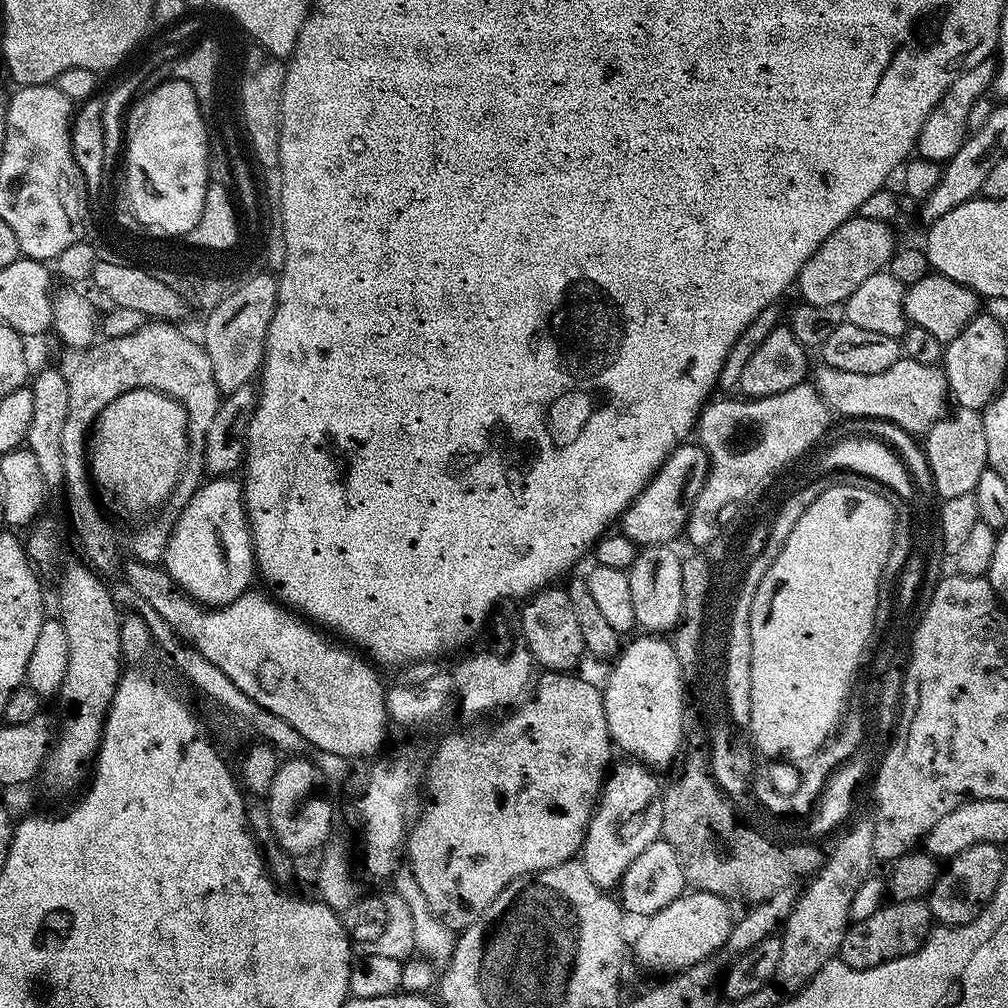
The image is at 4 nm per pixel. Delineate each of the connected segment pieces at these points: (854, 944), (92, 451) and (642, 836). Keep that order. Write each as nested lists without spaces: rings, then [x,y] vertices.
[[[924,900],[888,902],[874,910],[870,918],[849,923],[838,958],[851,968],[873,968],[917,952],[933,927],[932,911]]]
[[[135,388],[110,402],[102,414],[98,414],[86,445],[86,461],[90,480],[97,489],[116,496],[116,500],[128,512],[148,512],[159,509],[172,495],[178,474],[186,467],[184,455],[188,452],[188,415],[186,410],[165,392],[149,388]]]
[[[639,762],[632,764],[617,763],[609,771],[604,787],[600,789],[600,799],[592,811],[592,821],[588,831],[584,833],[582,862],[586,866],[586,874],[594,878],[600,888],[612,890],[626,874],[630,862],[650,846],[650,842],[661,839],[662,833],[662,780],[648,765]]]

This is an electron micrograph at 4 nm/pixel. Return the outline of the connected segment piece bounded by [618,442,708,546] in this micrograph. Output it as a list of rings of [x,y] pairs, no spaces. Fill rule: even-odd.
[[[688,442],[677,443],[676,447],[668,453],[660,469],[652,475],[648,485],[636,495],[635,500],[624,511],[624,515],[619,517],[619,531],[637,546],[671,545],[672,539],[679,532],[681,535],[685,531],[688,514],[692,511],[694,502],[708,477],[708,455],[699,443],[684,443]]]

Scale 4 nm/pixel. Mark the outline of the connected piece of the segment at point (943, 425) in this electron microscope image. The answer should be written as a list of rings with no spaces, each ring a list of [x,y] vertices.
[[[957,407],[949,411],[944,419],[928,429],[923,437],[922,447],[933,476],[935,495],[941,501],[975,493],[978,478],[982,478],[988,467],[984,418],[977,409]]]

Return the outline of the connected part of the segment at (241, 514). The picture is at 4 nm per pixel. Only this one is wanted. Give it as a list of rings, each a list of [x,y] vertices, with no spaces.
[[[217,476],[215,478],[205,479],[205,484],[197,490],[196,493],[192,492],[189,495],[189,502],[186,503],[185,508],[181,510],[180,516],[173,526],[173,530],[169,535],[169,540],[165,546],[164,557],[162,559],[162,567],[167,572],[169,578],[176,583],[177,588],[181,592],[185,592],[187,596],[191,596],[193,600],[205,606],[223,606],[234,602],[244,592],[249,591],[250,585],[248,584],[254,580],[254,573],[257,571],[256,566],[256,553],[252,547],[252,530],[248,526],[248,511],[244,509],[244,490],[239,479],[232,476]]]

